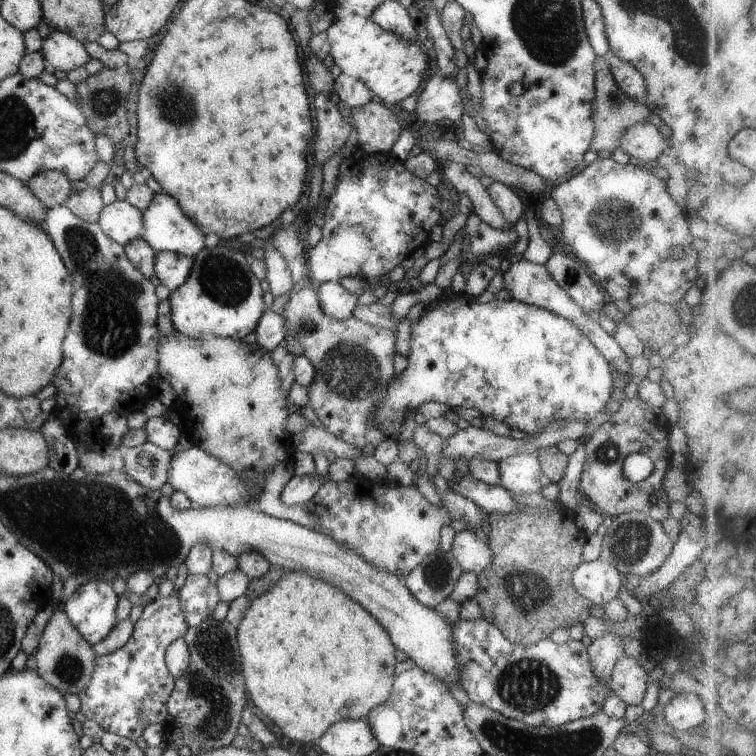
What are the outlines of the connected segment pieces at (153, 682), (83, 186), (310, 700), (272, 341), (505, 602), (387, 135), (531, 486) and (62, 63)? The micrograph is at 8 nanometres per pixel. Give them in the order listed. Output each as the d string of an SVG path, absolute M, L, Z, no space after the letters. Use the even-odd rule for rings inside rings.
M159 594L153 602L149 602L142 611L140 618L135 622L134 632L130 640L112 654L95 657L92 678L86 688L83 688L78 696L81 700L81 712L87 719L95 720L105 731L116 733L121 737L136 741L142 731L150 723L160 723L165 726L167 720L166 703L170 693L174 690L175 678L168 670L165 661L165 652L169 644L177 638L183 638L189 629L182 614L179 595L162 597Z
M71 181L71 197L64 206L76 216L89 223L98 223L102 209L105 207L101 192L86 181Z
M284 572L284 576L278 580L276 585L273 585L271 589L250 603L244 618L237 626L237 646L239 647L247 696L250 697L260 712L268 716L268 720L272 720L280 728L284 736L288 736L290 740L296 740L296 742L304 742L304 744L316 742L330 726L339 720L366 718L374 707L384 704L384 701L390 696L394 682L394 671L397 663L396 657L394 657L396 647L390 640L385 628L364 607L361 607L340 589L334 588L331 584L320 579L312 578L306 573Z
M264 311L255 328L256 343L265 351L272 352L287 338L287 324L283 312Z
M522 506L519 511L493 512L487 516L489 547L493 552L491 565L477 574L475 598L480 605L483 619L491 621L509 641L521 645L532 645L542 638L549 638L556 628L574 628L584 625L590 617L593 605L572 584L573 570L583 563L582 546L588 533L580 530L572 518L571 511L562 506L554 510L541 507Z
M376 98L351 108L351 116L358 132L358 147L364 153L387 153L403 131L395 113Z
M536 454L499 460L500 486L516 493L541 492L545 480Z
M60 31L43 40L41 53L46 64L54 66L56 71L68 72L84 67L92 59L83 43L76 40L76 37Z

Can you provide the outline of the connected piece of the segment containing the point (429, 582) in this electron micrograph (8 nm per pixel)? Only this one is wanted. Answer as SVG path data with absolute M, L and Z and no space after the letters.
M440 548L425 556L403 582L420 604L435 609L451 595L462 573L451 551L444 552Z

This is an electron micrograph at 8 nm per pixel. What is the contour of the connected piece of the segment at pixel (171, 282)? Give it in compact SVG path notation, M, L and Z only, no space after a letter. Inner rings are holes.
M158 251L155 258L155 275L170 291L176 290L190 276L194 256L170 251Z

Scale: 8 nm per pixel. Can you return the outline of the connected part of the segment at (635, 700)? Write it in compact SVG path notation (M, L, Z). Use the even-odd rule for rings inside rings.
M622 657L615 664L607 685L612 695L627 705L640 705L648 684L648 672L640 666L638 658Z

